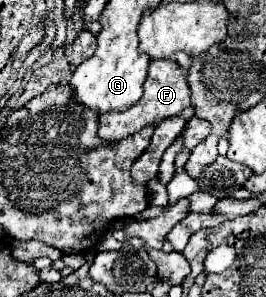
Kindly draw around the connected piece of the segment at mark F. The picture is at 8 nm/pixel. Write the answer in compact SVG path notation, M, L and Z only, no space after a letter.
M152 60L148 68L148 78L144 82L144 96L140 98L140 102L128 108L126 112L102 114L98 136L106 142L118 142L118 140L124 140L126 136L140 132L146 126L156 126L166 118L180 116L186 112L186 108L190 108L190 92L188 92L186 74L182 72L182 68L174 60Z

